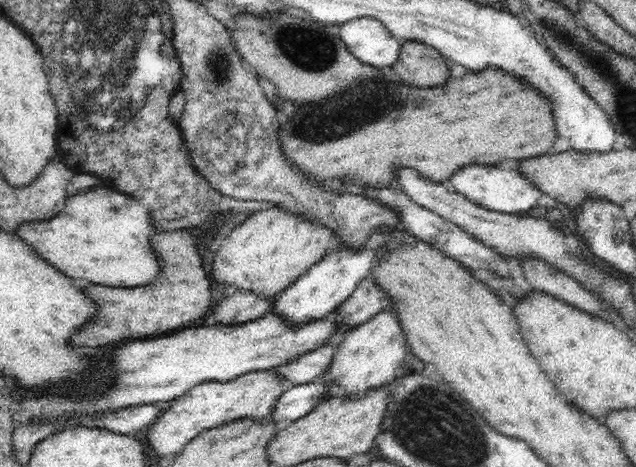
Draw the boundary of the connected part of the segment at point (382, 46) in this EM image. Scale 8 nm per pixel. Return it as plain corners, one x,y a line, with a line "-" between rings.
357,18
340,26
340,40
355,59
375,68
390,68
395,64
403,41
389,32
375,18

